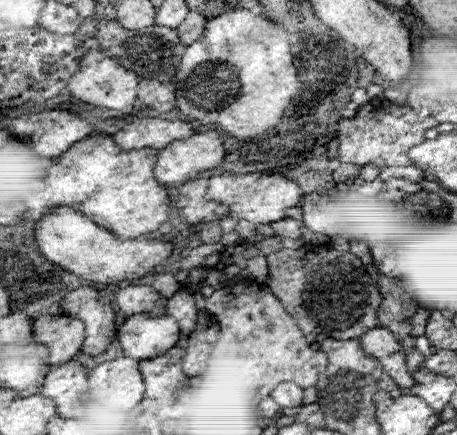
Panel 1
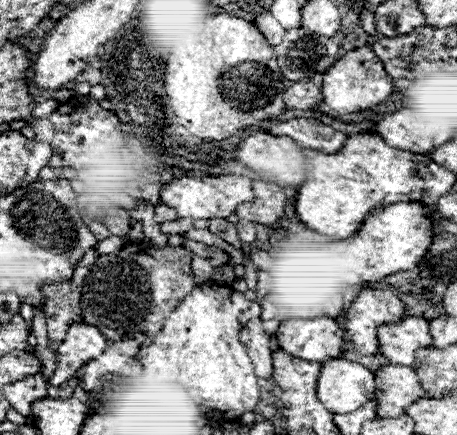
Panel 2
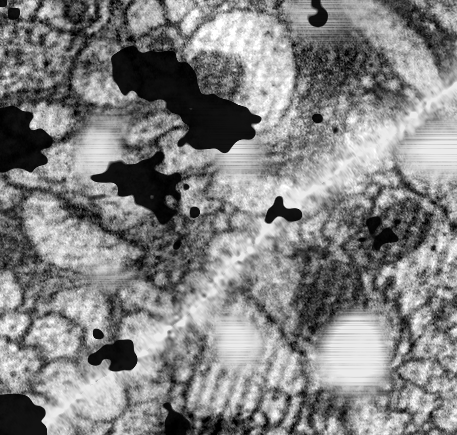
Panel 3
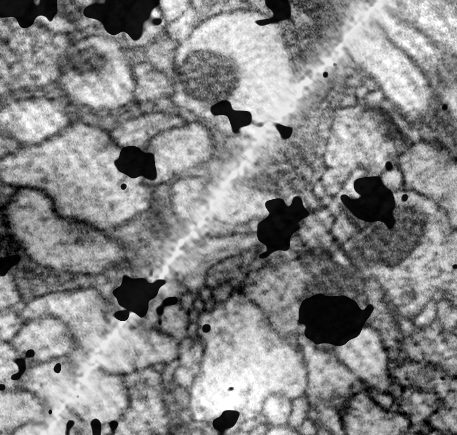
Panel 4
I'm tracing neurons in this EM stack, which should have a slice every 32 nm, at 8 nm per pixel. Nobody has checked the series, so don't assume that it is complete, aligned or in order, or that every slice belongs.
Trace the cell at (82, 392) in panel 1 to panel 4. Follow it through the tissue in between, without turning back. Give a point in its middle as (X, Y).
(54, 384)

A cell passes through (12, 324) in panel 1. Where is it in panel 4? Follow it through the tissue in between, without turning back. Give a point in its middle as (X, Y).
(2, 326)

